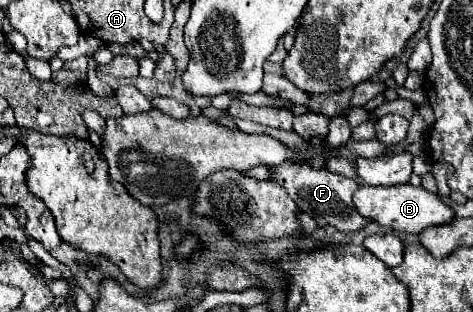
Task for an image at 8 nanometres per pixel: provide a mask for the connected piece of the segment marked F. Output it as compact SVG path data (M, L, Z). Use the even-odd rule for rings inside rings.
M281 163L281 167L271 167L271 181L279 183L287 189L289 197L297 203L301 211L315 219L325 219L329 225L339 231L357 231L367 225L353 205L353 193L357 191L357 181L339 173L331 173L327 169L315 169L305 163Z

